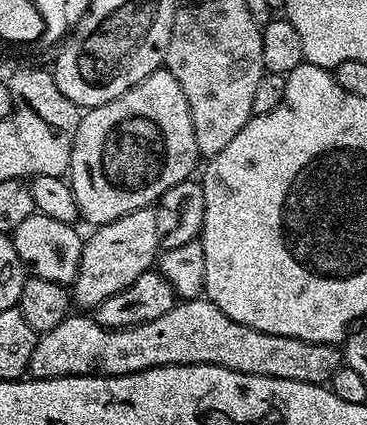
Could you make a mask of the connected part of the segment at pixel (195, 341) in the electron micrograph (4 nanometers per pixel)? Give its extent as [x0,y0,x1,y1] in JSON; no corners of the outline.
[28,296,342,384]

